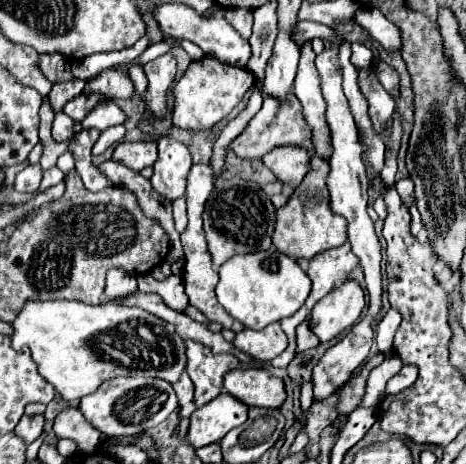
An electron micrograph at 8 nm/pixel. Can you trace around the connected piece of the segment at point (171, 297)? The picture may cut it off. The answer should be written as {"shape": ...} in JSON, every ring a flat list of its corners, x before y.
{"shape":[[139,274,137,276,137,284,139,284,139,292,149,292,149,294,157,294,163,298,163,302,173,308,173,310,185,310,187,308,187,294,181,286,181,276,171,274,165,280,155,280,151,274]]}

